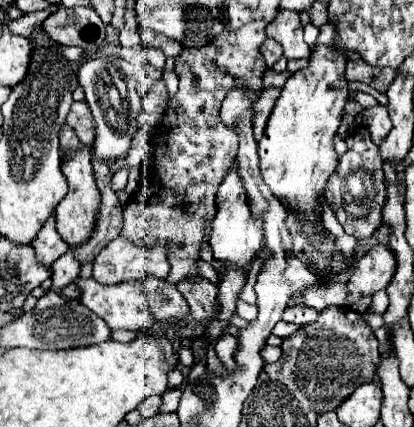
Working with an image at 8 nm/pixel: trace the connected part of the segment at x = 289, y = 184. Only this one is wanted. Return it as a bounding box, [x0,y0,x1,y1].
[259,44,349,240]

